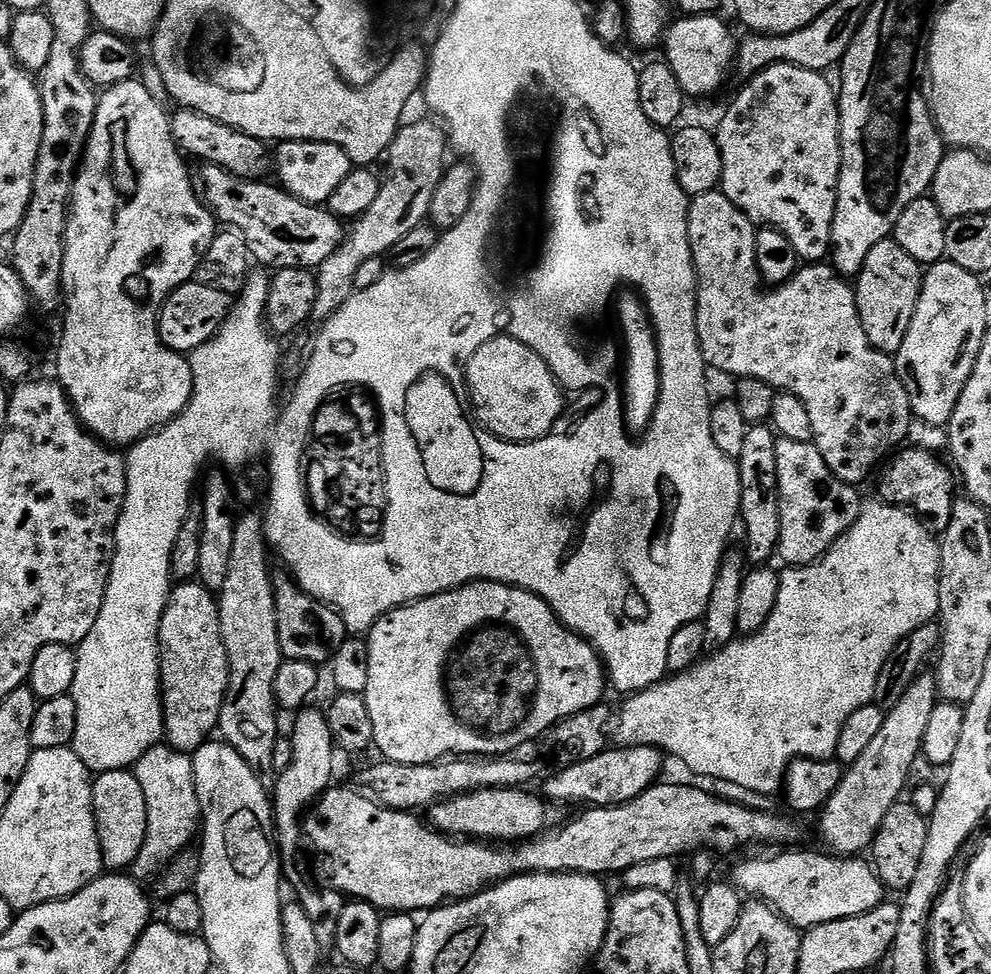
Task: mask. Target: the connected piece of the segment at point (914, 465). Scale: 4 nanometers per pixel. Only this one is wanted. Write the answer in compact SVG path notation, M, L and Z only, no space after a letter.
M913 446L906 449L899 451L881 471L883 474L878 486L881 494L879 497L885 503L911 506L917 513L941 522L951 519L958 494L956 493L957 479L955 482L951 470L939 459L937 453Z

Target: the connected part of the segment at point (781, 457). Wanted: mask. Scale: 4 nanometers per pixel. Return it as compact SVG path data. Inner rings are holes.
M783 438L777 439L776 449L778 450L778 486L780 487L780 547L778 549L779 559L784 559L783 562L788 566L799 566L801 564L813 564L815 560L819 560L845 532L849 532L854 526L854 522L858 522L860 513L862 511L862 503L860 504L860 496L856 493L857 489L851 484L847 484L841 480L835 472L832 471L831 466L825 462L824 453L820 451L819 447L812 442L794 442L793 440L785 440Z

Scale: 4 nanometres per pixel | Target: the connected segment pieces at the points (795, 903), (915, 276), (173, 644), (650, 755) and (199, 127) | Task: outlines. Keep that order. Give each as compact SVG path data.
M780 850L777 856L760 856L757 860L744 860L736 868L736 880L734 884L741 893L747 894L749 897L755 898L757 901L770 905L771 908L776 909L784 919L790 921L797 930L807 930L818 926L819 924L825 924L826 922L834 922L835 920L841 920L842 918L854 918L855 916L861 916L867 912L872 912L886 900L886 889L884 883L880 881L880 876L877 874L875 867L867 859L864 858L841 858L836 854L827 854L823 856L820 852L792 852L796 850Z
M895 239L878 242L878 246L874 246L870 254L866 254L862 270L854 284L856 301L862 326L870 342L880 352L899 352L910 330L910 322L920 301L920 287L923 284L922 265L897 244Z
M180 582L177 585L177 588L170 592L168 608L160 623L162 695L170 713L170 731L166 740L177 752L193 754L210 740L212 731L217 731L220 710L228 695L228 656L220 621L220 601L214 595L213 589L206 588L199 582Z
M651 744L619 747L606 750L586 762L569 763L564 766L568 768L549 778L547 799L552 802L561 800L564 804L577 800L578 803L584 804L580 806L610 808L614 804L625 804L638 798L661 779L660 767L665 760L661 749L654 748Z
M180 110L177 113L177 116L173 115L170 120L172 135L176 137L177 145L189 157L197 156L200 162L218 164L235 176L257 182L263 181L267 177L264 175L271 168L273 171L274 156L273 153L272 156L268 153L269 145L265 141L254 138L245 132L239 132L238 129L226 126L201 112Z

